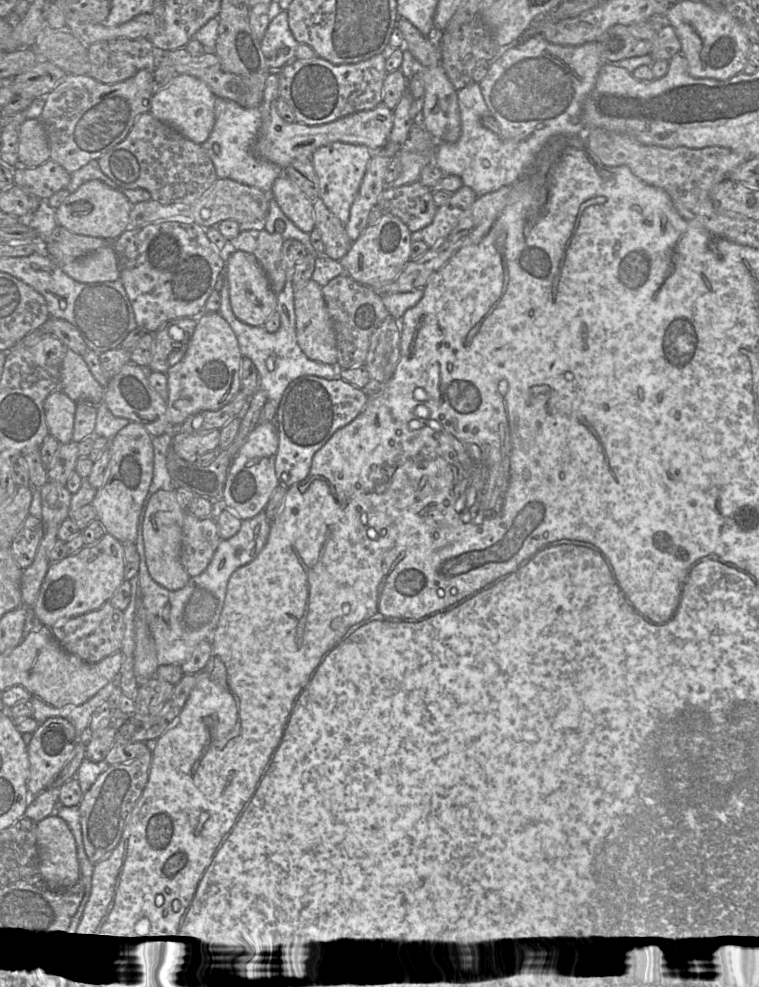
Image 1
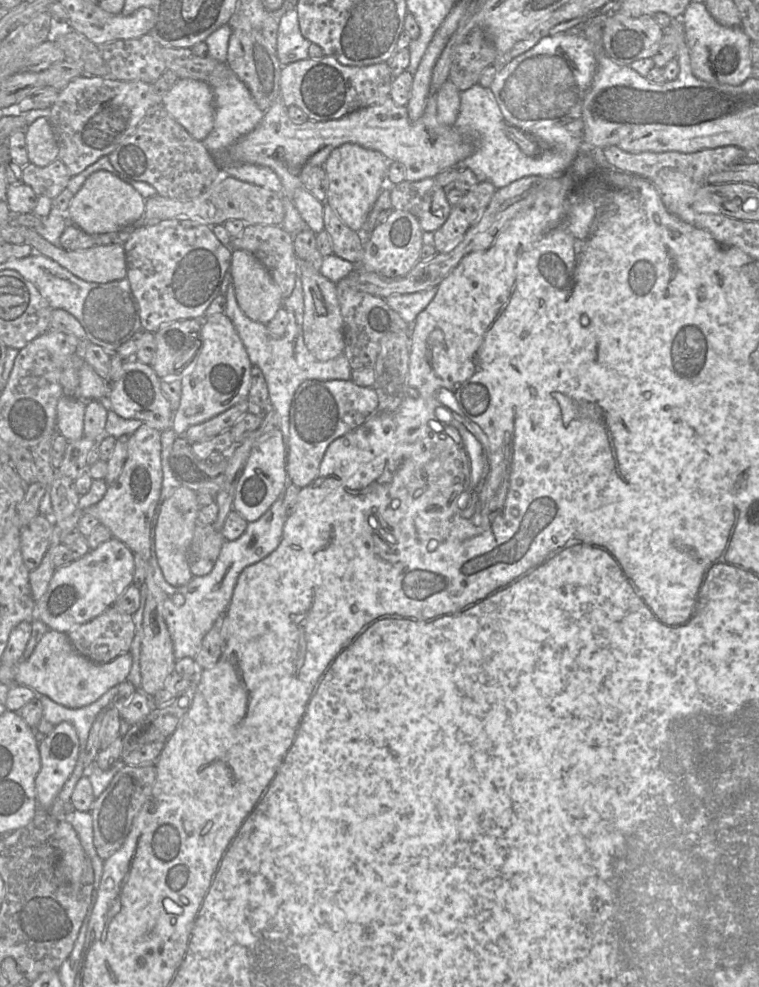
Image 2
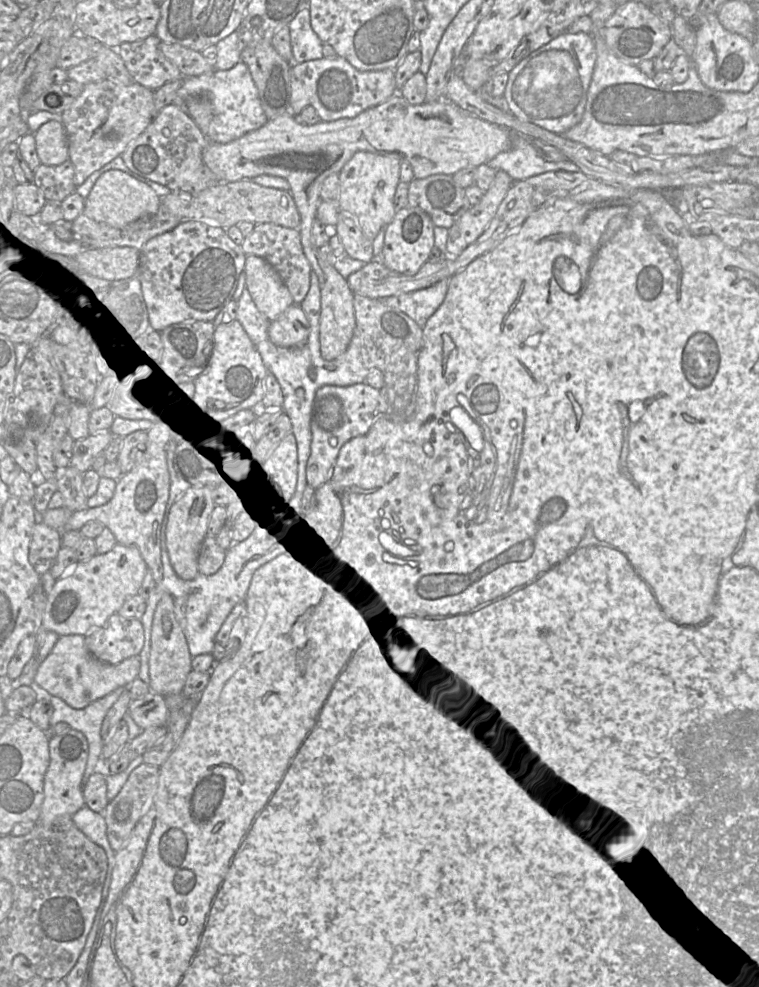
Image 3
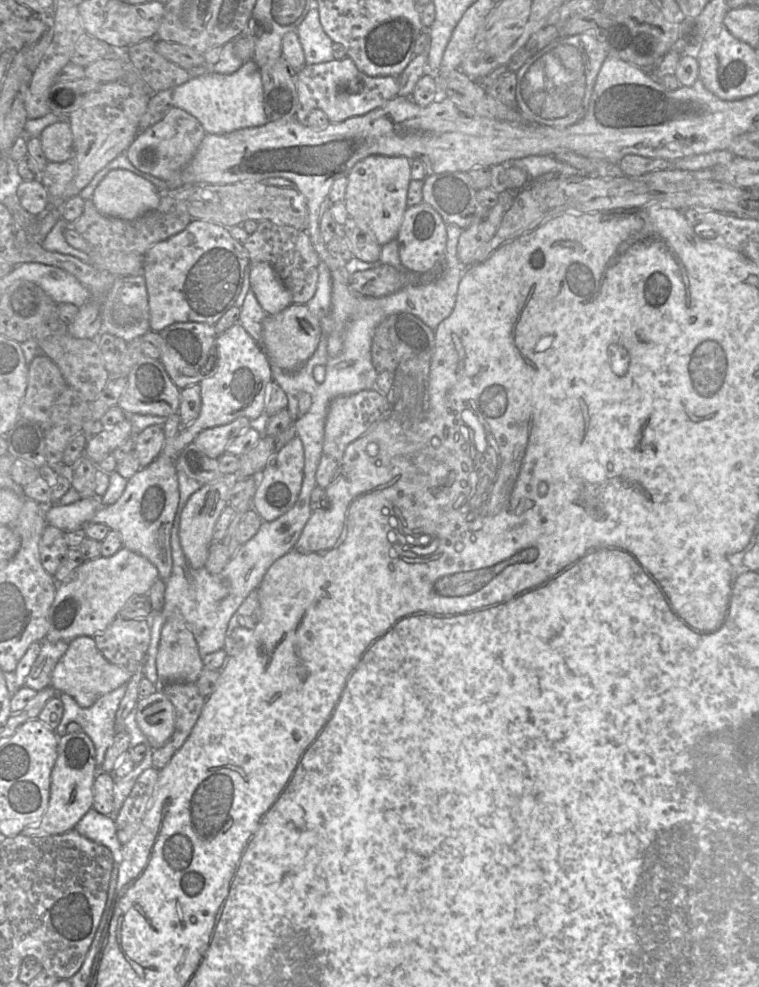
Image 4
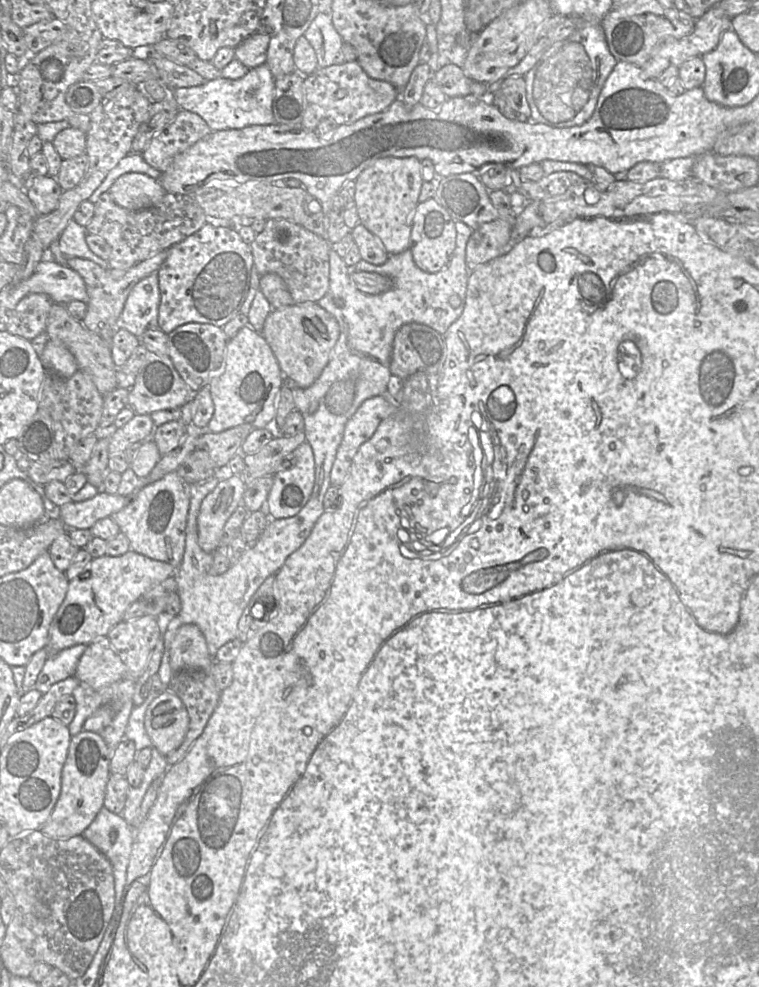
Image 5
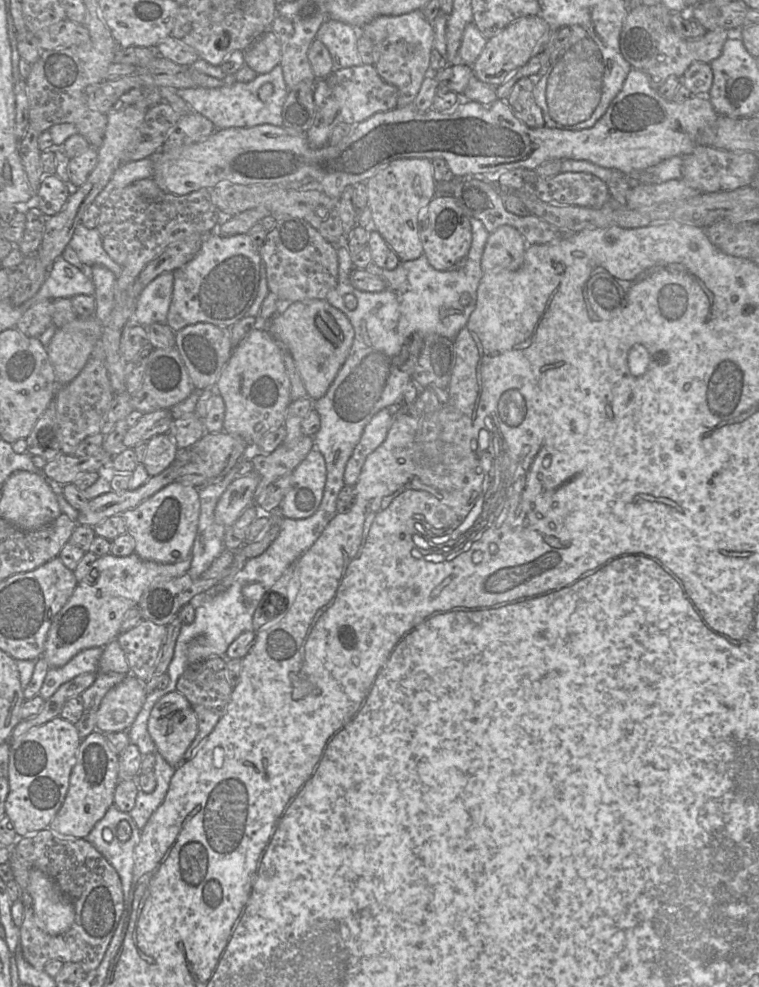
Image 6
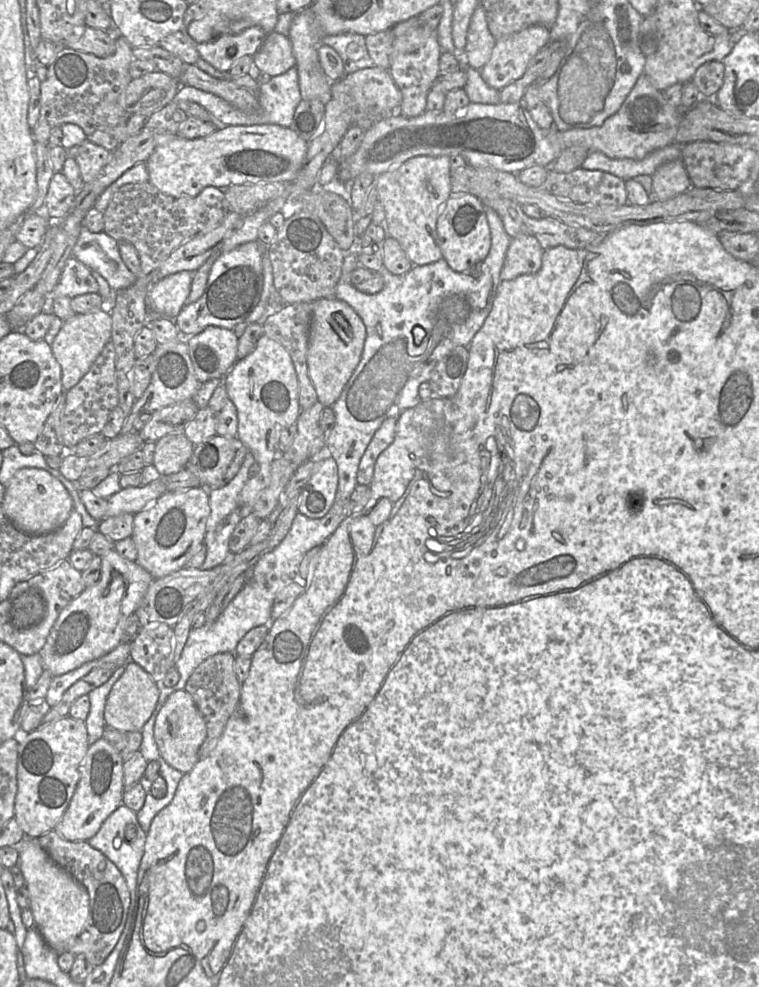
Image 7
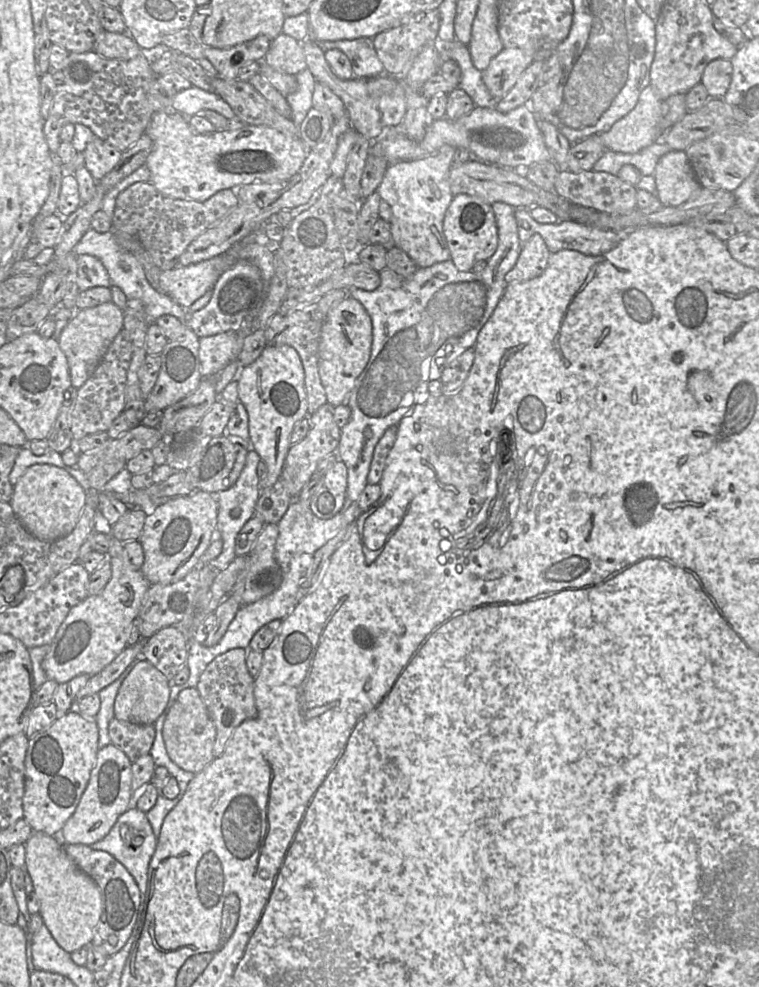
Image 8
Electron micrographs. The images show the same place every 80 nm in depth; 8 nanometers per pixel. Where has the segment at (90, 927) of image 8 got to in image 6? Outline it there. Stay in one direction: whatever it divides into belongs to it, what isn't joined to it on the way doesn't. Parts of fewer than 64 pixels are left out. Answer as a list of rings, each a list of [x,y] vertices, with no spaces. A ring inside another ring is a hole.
[[[34,869],[29,873],[27,892],[32,910],[40,926],[50,935],[67,932],[75,920],[72,901],[44,872]]]

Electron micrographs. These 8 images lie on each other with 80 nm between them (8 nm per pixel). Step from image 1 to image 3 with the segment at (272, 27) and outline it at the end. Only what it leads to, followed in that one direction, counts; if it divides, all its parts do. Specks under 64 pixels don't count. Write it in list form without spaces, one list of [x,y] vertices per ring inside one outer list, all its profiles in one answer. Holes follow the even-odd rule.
[[[308,8],[299,11],[288,24],[292,62],[302,63],[323,58],[323,42],[313,31]]]

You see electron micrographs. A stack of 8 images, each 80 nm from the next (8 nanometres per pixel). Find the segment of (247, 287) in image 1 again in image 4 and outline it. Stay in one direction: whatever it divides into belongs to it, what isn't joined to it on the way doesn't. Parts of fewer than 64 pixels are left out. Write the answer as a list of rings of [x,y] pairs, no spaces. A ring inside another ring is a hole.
[[[250,262],[250,288],[267,315],[280,313],[292,302],[290,291],[267,262]]]

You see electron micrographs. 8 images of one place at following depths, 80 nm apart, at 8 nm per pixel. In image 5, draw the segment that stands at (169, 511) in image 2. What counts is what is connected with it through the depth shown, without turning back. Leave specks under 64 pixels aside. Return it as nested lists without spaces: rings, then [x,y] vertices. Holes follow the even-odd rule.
[[[240,474],[218,480],[216,488],[202,501],[197,516],[199,546],[213,553],[221,544],[223,528],[229,517],[242,505],[247,483]]]

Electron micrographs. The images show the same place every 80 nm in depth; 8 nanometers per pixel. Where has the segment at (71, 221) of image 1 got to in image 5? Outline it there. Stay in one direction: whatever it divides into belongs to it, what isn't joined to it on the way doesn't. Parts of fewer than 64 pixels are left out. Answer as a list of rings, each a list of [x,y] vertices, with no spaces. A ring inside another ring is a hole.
[[[126,173],[116,179],[108,193],[117,205],[136,211],[157,205],[167,192],[154,178]]]

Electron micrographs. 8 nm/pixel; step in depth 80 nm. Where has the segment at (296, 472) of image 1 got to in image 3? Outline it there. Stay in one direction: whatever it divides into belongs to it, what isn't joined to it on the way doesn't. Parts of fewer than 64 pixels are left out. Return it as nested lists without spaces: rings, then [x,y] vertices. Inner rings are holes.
[[[365,383],[345,387],[325,385],[317,389],[309,415],[312,441],[306,465],[308,486],[317,489],[327,482],[332,475],[340,448],[349,440],[367,434],[374,423],[384,415],[387,415],[388,411],[389,405],[380,390]]]

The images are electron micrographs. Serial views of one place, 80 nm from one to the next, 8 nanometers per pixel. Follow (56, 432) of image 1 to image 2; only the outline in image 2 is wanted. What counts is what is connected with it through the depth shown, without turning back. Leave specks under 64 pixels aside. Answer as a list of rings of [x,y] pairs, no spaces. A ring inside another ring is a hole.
[[[63,396],[57,404],[56,431],[69,442],[83,438],[86,401]]]

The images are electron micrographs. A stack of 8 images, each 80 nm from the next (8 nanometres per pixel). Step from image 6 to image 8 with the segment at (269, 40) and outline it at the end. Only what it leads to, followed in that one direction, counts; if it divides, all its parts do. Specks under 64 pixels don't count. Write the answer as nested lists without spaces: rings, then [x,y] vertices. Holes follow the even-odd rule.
[[[284,33],[270,41],[262,62],[279,72],[292,75],[307,69],[302,43]]]

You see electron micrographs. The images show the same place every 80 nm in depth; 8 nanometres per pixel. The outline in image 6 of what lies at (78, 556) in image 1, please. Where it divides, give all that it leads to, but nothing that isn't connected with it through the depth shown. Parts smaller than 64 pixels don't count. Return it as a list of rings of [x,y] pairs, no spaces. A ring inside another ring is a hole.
[[[135,552],[125,557],[110,553],[98,557],[93,563],[93,567],[98,571],[96,581],[77,584],[67,603],[52,621],[42,657],[49,667],[61,667],[85,649],[104,647],[110,641],[116,640],[121,633],[126,612],[139,604],[144,591],[152,583],[186,574],[190,566],[190,556],[181,562],[170,564],[142,559]]]

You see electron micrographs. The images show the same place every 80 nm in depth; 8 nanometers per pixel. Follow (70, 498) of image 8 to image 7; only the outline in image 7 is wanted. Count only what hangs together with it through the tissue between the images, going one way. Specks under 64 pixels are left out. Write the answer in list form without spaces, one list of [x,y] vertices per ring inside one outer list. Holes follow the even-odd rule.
[[[40,468],[18,470],[5,488],[1,505],[7,518],[16,527],[33,535],[47,534],[58,529],[74,509],[73,499],[63,483]]]

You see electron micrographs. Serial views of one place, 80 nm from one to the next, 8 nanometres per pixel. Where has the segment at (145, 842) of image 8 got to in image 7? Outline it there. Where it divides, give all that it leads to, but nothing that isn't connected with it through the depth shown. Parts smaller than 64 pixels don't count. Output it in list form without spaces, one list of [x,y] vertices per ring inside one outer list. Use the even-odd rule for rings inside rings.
[[[120,805],[102,823],[99,831],[87,841],[118,868],[126,881],[131,899],[137,894],[137,877],[144,853],[146,833],[137,820],[137,812]],[[127,825],[134,825],[134,839],[124,839]]]

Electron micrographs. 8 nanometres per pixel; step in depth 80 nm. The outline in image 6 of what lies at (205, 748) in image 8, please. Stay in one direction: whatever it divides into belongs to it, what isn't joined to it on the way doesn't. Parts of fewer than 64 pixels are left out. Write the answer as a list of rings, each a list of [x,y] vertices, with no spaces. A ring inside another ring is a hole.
[[[174,691],[154,704],[147,727],[157,751],[171,766],[177,767],[184,761],[184,755],[197,735],[198,719],[187,698]]]

